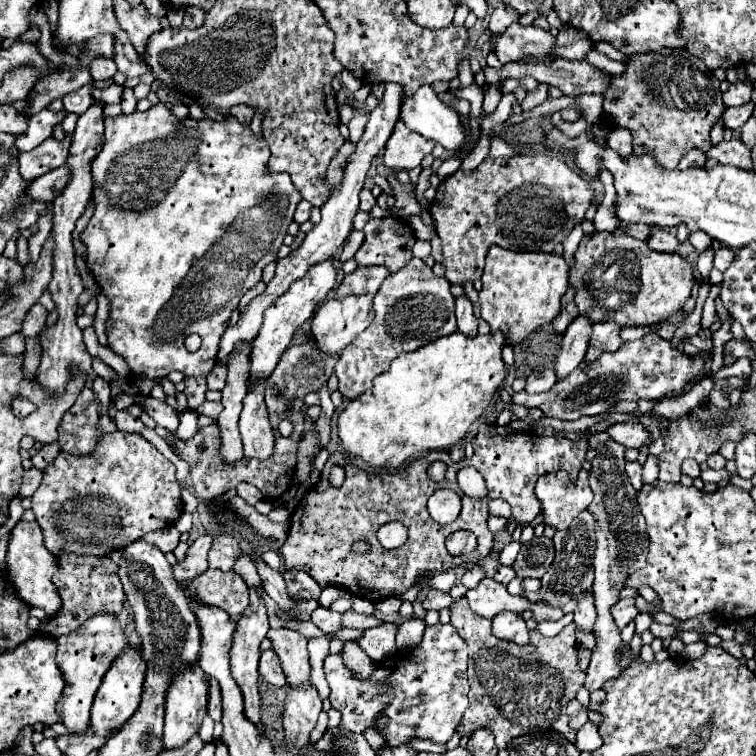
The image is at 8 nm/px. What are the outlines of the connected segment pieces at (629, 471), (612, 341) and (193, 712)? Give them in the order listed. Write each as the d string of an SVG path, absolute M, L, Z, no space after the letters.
M630 461L630 463L626 463L625 471L626 475L628 475L628 479L630 479L630 483L632 483L632 487L638 491L638 489L642 487L642 483L640 483L642 467L640 467L640 464L636 463L636 461Z
M594 323L594 333L590 339L590 347L586 353L586 359L598 359L604 351L618 351L622 347L622 339L620 339L620 329L616 327L616 323Z
M198 665L188 667L188 671L180 671L168 687L168 699L164 703L164 737L162 743L168 749L176 749L184 745L200 727L202 717L206 715L206 701L208 701L208 675L200 671Z

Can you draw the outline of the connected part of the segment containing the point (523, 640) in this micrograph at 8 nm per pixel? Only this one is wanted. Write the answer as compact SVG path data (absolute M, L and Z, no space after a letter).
M500 613L494 617L492 621L492 633L498 637L498 639L504 639L504 641L514 641L518 645L528 645L530 643L530 635L528 635L528 627L526 627L526 621L516 615L516 613Z

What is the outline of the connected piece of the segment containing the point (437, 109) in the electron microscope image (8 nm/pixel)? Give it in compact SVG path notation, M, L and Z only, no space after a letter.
M430 85L426 87L420 87L412 97L404 97L404 103L402 103L402 121L418 131L420 135L424 135L426 139L432 139L436 143L440 143L446 151L454 151L454 153L462 153L466 149L466 131L464 131L464 125L458 117L458 113L450 107L446 107L442 103L442 99L432 91Z

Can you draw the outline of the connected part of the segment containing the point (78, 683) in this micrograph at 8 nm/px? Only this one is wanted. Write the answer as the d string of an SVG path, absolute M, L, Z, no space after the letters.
M100 613L92 615L92 619L86 619L82 627L72 631L72 635L62 635L56 641L58 641L56 663L66 679L62 697L56 703L56 711L62 717L62 723L68 727L68 731L72 731L74 735L84 735L90 723L90 707L102 683L102 677L112 665L112 661L124 651L124 647L128 647L128 639L124 637L124 631L114 615Z

